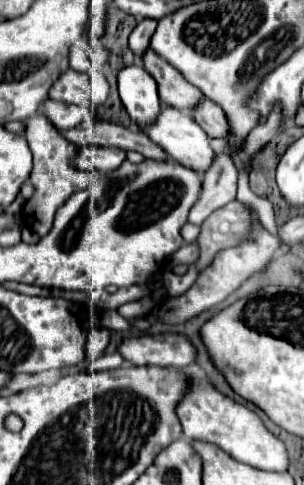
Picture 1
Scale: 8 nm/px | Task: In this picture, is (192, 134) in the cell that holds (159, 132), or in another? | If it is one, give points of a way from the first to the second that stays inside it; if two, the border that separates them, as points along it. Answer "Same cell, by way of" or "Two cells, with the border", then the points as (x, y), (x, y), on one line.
Same cell, by way of (177, 127)

